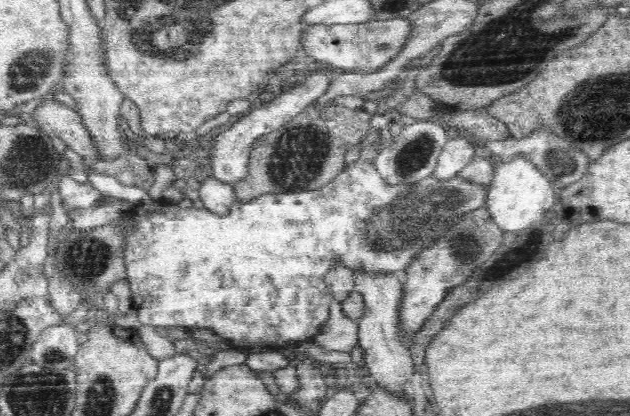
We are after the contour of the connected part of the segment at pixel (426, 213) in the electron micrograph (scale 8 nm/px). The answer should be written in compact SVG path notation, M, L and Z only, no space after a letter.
M363 159L357 160L354 164L347 165L331 182L317 190L300 190L284 192L279 194L262 194L250 201L235 201L229 209L229 214L219 216L207 208L181 208L178 205L161 198L146 205L139 205L134 208L130 217L119 219L117 222L122 228L122 234L126 236L126 243L122 250L122 257L126 264L126 279L129 285L133 310L137 313L137 318L142 324L150 324L157 327L168 328L170 326L182 326L187 330L190 328L208 328L220 337L229 342L235 349L247 350L251 347L266 346L283 348L290 343L293 345L302 340L311 340L319 334L321 325L329 318L331 302L334 294L329 290L325 282L328 270L337 262L351 269L351 271L367 271L367 273L397 273L402 278L404 270L415 258L418 252L430 247L443 232L445 232L445 220L455 220L461 214L467 214L479 206L483 206L486 200L487 186L475 184L468 180L463 180L456 175L447 180L441 180L430 175L419 182L413 184L399 184L399 186L389 186L383 182L383 178L375 167L375 160L367 162Z

